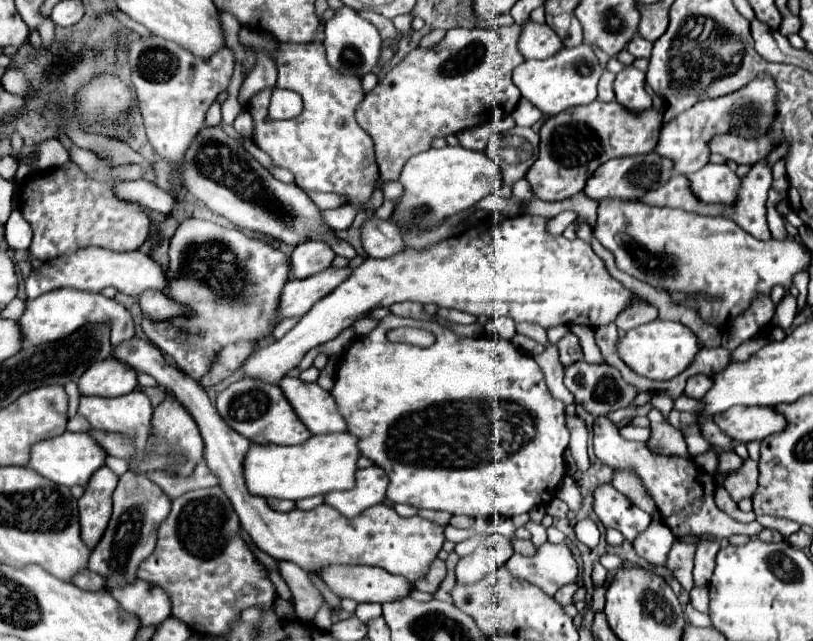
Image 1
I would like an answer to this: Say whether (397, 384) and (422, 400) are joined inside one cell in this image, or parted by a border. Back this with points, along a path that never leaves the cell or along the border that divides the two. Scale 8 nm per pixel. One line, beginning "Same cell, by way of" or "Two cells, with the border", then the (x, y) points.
Same cell, by way of (410, 390)

